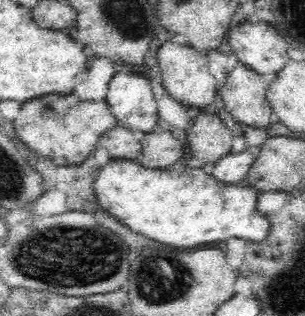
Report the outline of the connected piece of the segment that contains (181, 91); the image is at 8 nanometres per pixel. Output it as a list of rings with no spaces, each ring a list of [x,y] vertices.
[[[167,41],[157,50],[157,61],[165,96],[172,97],[184,106],[193,106],[197,110],[212,104],[217,83],[209,71],[206,52],[198,51],[188,44],[180,46]]]

